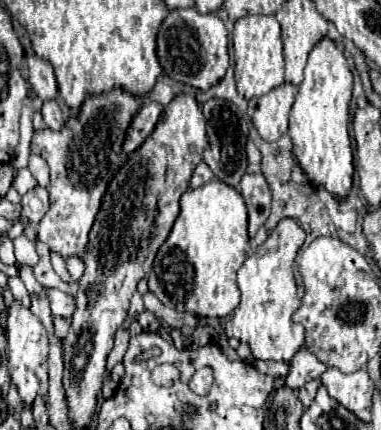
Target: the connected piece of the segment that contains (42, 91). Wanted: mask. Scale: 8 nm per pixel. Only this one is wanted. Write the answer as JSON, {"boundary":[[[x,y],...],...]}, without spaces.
{"boundary":[[[29,56],[29,82],[33,92],[41,100],[49,100],[57,96],[57,82],[51,64],[39,56]]]}

